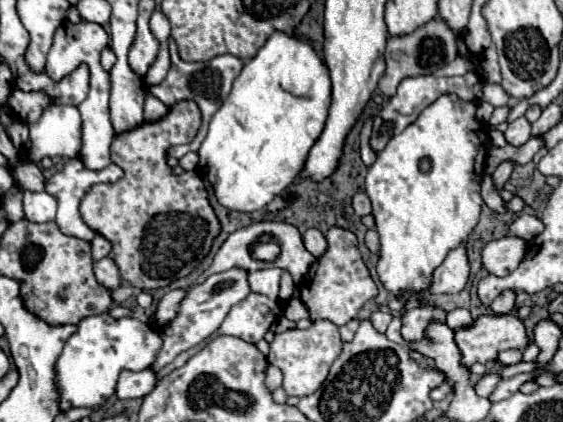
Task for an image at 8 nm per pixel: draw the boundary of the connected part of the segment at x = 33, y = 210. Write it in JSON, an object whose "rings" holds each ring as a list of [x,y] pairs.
{"rings":[[[25,192],[23,210],[25,218],[31,222],[51,222],[55,220],[57,200],[47,192]]]}

